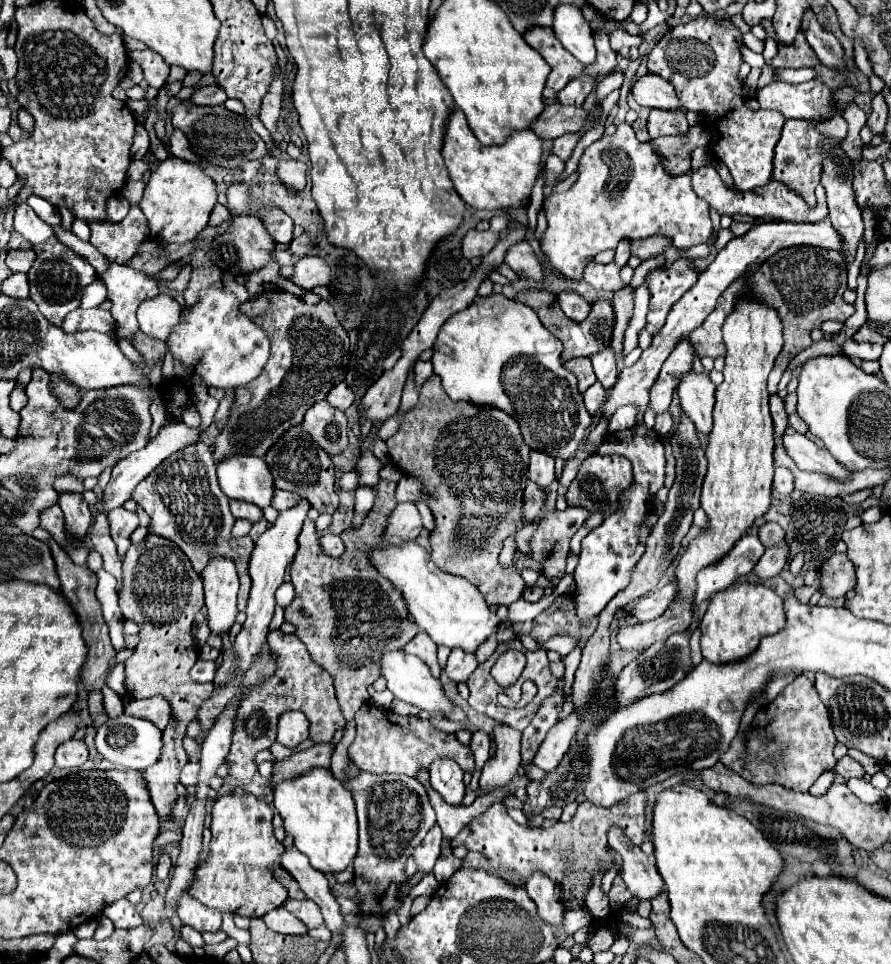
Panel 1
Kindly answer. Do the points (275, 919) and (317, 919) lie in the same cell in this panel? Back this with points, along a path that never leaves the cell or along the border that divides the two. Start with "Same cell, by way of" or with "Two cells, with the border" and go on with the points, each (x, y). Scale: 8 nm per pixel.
Two cells, with the border (283, 905), (291, 914), (294, 914), (301, 920), (308, 929)

